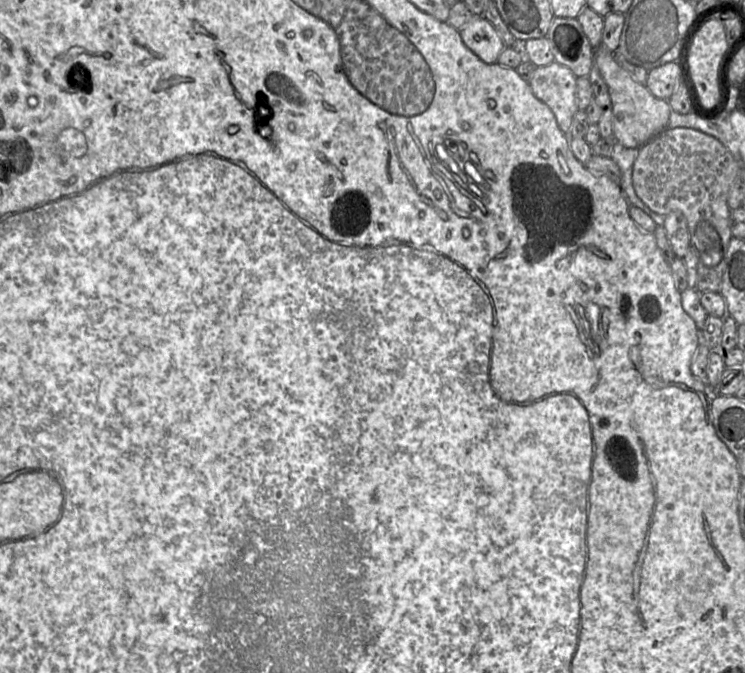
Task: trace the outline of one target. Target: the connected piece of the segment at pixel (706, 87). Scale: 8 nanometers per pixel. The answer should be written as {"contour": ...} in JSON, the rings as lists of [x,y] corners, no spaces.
{"contour":[[[712,19],[695,35],[688,56],[691,77],[705,107],[716,107],[721,100],[720,67],[729,50],[724,26]]]}

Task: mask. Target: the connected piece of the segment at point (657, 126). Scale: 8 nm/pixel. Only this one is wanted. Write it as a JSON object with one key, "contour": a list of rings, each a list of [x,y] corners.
{"contour":[[[603,46],[594,50],[594,67],[606,83],[613,114],[613,138],[626,148],[639,149],[667,128],[672,109],[667,100],[655,97],[645,86],[633,80],[614,60],[613,52]]]}

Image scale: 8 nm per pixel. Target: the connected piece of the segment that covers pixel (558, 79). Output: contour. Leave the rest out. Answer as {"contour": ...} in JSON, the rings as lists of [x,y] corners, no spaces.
{"contour":[[[552,62],[537,67],[528,81],[533,94],[550,108],[559,128],[567,135],[578,110],[576,80],[570,68]]]}

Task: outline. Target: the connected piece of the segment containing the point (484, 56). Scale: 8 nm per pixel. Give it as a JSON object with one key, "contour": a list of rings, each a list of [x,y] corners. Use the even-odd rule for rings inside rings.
{"contour":[[[481,16],[474,17],[459,32],[464,44],[487,64],[497,63],[500,53],[506,48],[493,25]]]}

